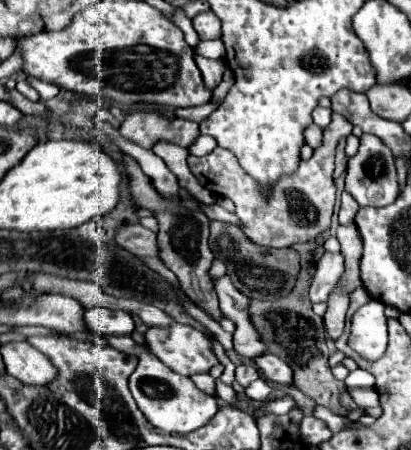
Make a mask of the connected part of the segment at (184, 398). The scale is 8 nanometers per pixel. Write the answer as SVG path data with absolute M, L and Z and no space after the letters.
M115 336L115 338L105 338L113 348L137 356L139 364L135 372L129 376L129 390L139 406L139 410L145 414L147 422L155 426L157 430L169 432L169 434L189 434L201 426L205 426L213 414L219 410L217 400L205 392L201 392L191 378L181 376L173 370L169 370L157 356L153 356L145 346L137 344L131 336Z

